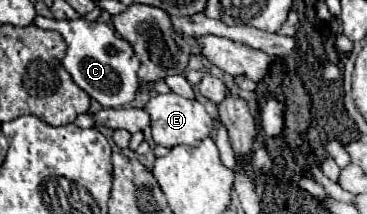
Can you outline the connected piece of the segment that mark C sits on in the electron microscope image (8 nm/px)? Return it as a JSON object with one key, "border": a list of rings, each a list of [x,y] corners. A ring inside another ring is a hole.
{"border":[[[84,18],[78,20],[58,20],[62,22],[62,30],[58,30],[66,44],[66,56],[62,60],[64,68],[72,74],[74,82],[94,100],[98,100],[104,108],[126,106],[134,100],[140,90],[138,68],[140,60],[130,42],[122,40],[116,30],[104,22],[88,22]]]}

